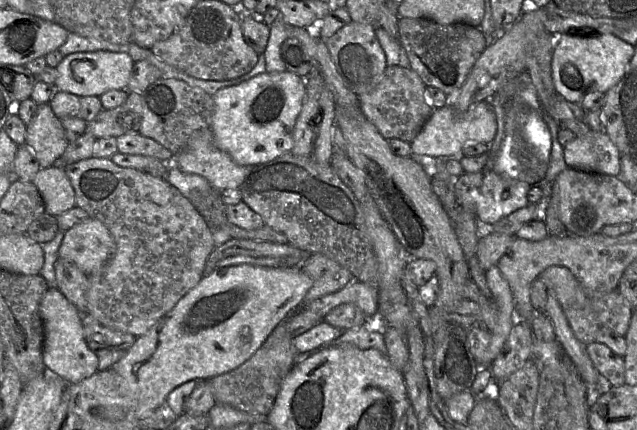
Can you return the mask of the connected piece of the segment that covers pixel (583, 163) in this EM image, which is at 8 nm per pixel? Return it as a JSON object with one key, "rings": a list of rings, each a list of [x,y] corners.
{"rings":[[[591,130],[584,136],[576,136],[563,148],[569,168],[614,177],[621,172],[621,153],[606,132]]]}

